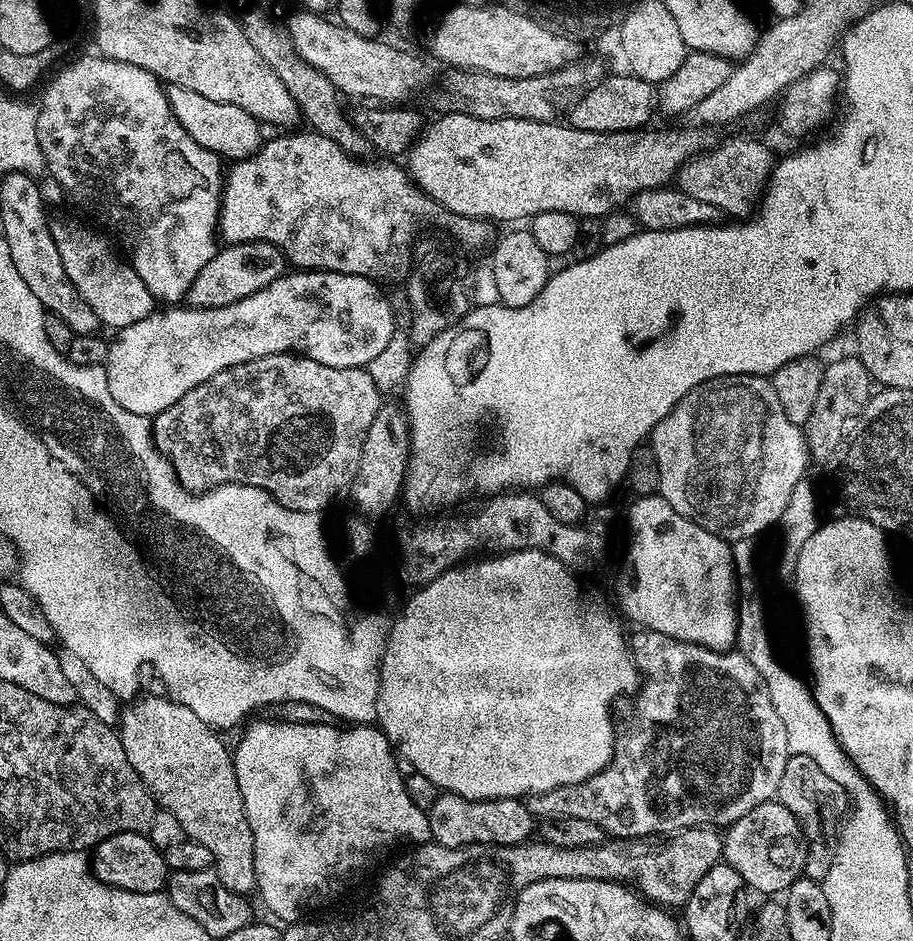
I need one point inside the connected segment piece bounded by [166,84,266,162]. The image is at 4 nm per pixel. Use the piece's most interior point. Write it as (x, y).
(226, 130)

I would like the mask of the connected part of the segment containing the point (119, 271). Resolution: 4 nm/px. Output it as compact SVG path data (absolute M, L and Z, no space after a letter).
M53 219L51 226L58 254L62 257L62 266L70 282L76 287L78 294L82 294L82 298L90 302L90 310L94 310L101 325L109 324L112 330L119 330L134 326L134 322L142 322L142 318L152 315L154 298L150 290L146 290L146 282L138 278L131 263L122 259L113 241L103 231L95 227L79 228L68 220Z

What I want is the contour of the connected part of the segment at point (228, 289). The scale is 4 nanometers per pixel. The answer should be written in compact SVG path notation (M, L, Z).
M247 240L241 244L224 246L216 256L198 272L186 297L193 308L217 308L228 306L270 286L279 276L285 275L286 257L276 244L265 240Z

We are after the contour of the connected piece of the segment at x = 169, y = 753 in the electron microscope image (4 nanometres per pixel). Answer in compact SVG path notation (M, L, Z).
M160 696L137 699L132 702L137 704L121 711L118 731L126 758L152 791L157 805L174 814L194 842L202 842L210 850L222 886L241 894L255 893L254 834L246 818L242 790L238 790L233 753L220 741L221 733L202 722L194 710Z

